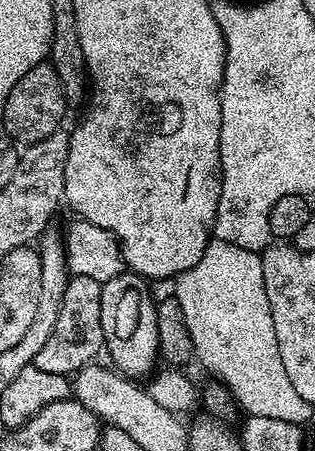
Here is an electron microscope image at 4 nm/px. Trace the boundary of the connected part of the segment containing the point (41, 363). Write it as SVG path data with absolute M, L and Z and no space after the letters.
M71 275L68 288L60 302L60 313L57 314L57 325L45 341L45 349L37 353L33 366L45 373L61 373L68 377L87 366L96 358L98 351L104 350L103 330L101 329L101 289L102 283L93 281L93 277Z

